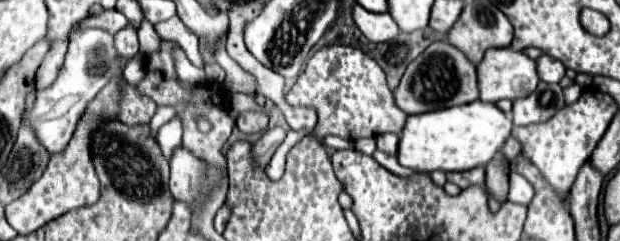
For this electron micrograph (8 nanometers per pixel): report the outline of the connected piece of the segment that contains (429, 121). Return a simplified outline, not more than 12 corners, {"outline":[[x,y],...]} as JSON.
{"outline":[[481,100],[413,114],[401,166],[487,166],[513,122]]}

